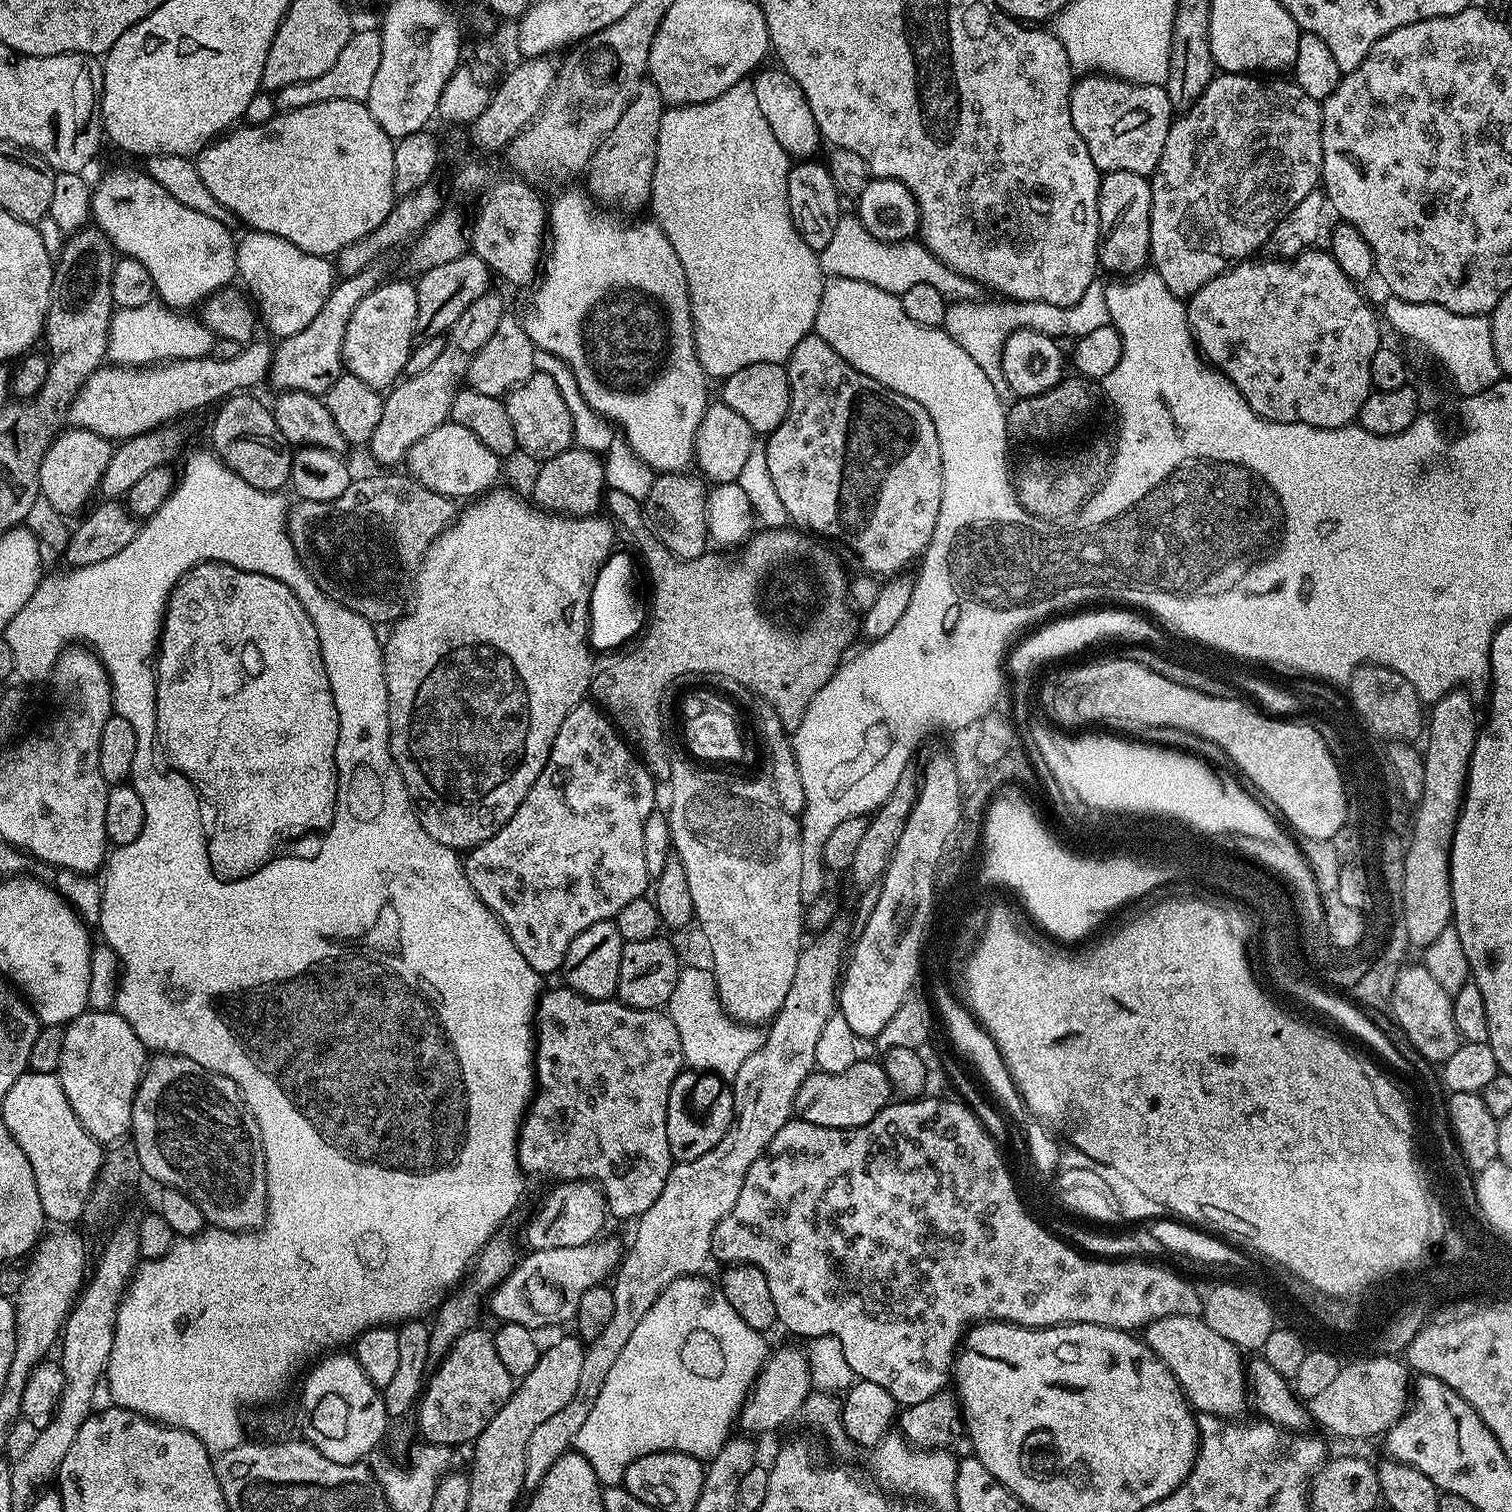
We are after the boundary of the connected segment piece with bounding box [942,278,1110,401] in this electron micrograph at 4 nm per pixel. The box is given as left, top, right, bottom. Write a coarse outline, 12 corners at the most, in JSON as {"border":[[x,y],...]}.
{"border":[[1105,281],[1074,306],[958,300],[943,329],[1009,399],[1006,338],[1079,338],[1110,323]]}

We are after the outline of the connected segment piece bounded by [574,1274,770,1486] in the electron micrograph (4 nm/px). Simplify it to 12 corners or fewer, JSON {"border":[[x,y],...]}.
{"border":[[700,1274],[662,1290],[575,1451],[601,1485],[707,1462],[770,1355]]}

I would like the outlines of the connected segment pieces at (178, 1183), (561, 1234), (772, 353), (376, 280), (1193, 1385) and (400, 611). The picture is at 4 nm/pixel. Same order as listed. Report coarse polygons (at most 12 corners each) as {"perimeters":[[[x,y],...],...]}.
{"perimeters":[[[147,1061],[141,1173],[211,1227],[268,1213],[258,1122],[230,1078]],[[591,1180],[555,1185],[524,1228],[532,1250],[582,1246],[605,1231]],[[747,79],[665,107],[651,219],[696,353],[784,364],[825,275]],[[387,259],[345,276],[306,330],[275,345],[270,384],[323,397],[342,375],[358,302]],[[1200,1316],[1142,1329],[1197,1413],[1245,1415],[1241,1349]],[[411,475],[288,510],[311,583],[373,626],[458,515]]]}

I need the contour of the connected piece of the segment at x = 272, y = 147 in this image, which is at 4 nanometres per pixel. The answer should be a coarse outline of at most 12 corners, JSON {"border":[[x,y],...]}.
{"border":[[359,100],[233,127],[195,157],[253,232],[335,257],[398,197]]}

